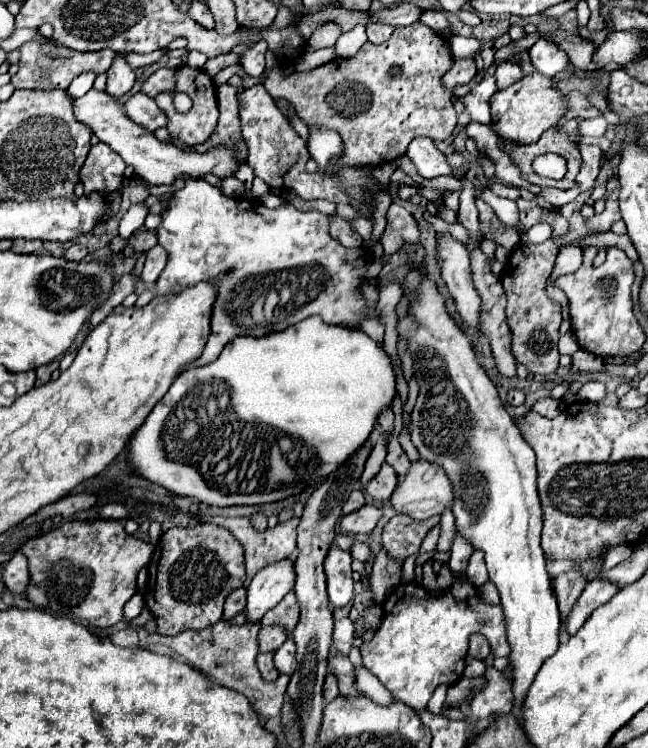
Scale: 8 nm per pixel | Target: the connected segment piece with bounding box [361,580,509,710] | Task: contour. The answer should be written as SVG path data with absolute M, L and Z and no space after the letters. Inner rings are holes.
M459 580L441 596L420 597L415 584L399 584L383 604L385 616L373 640L361 648L363 666L375 674L383 686L403 704L423 710L439 684L453 684L463 676L461 666L471 634L483 634L489 640L493 658L509 654L505 638L505 618L501 605L479 600L475 586Z

